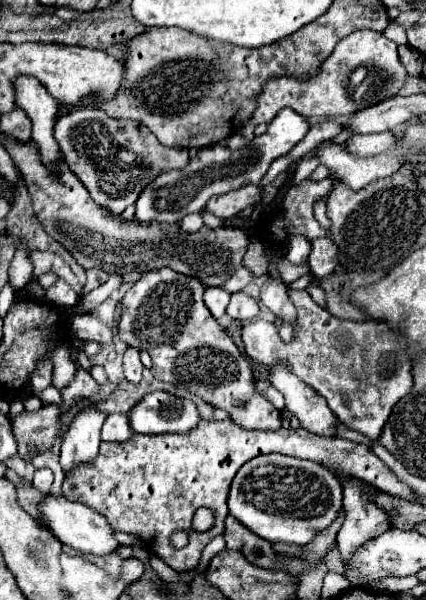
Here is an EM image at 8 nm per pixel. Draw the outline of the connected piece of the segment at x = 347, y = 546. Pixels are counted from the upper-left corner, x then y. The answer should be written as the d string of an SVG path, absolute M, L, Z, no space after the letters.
M350 479L344 483L344 513L346 519L338 533L338 551L342 555L342 563L350 569L350 561L354 553L368 541L382 535L382 531L390 529L386 513L370 501L364 491L366 483Z

